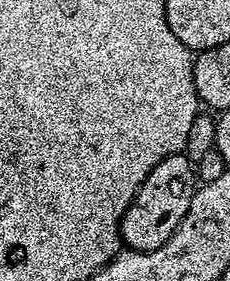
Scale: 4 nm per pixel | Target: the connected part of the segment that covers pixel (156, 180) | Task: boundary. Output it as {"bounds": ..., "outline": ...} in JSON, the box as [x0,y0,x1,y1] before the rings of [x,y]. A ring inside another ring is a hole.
{"bounds":[121,152,197,252],"outline":[[[178,152],[162,160],[147,176],[147,181],[140,188],[139,193],[135,195],[135,201],[128,208],[126,217],[122,221],[121,236],[126,247],[132,252],[152,252],[165,246],[165,242],[169,242],[169,238],[173,238],[177,226],[181,226],[181,222],[195,197],[196,187],[197,168],[193,160],[187,157],[187,154]]]}

